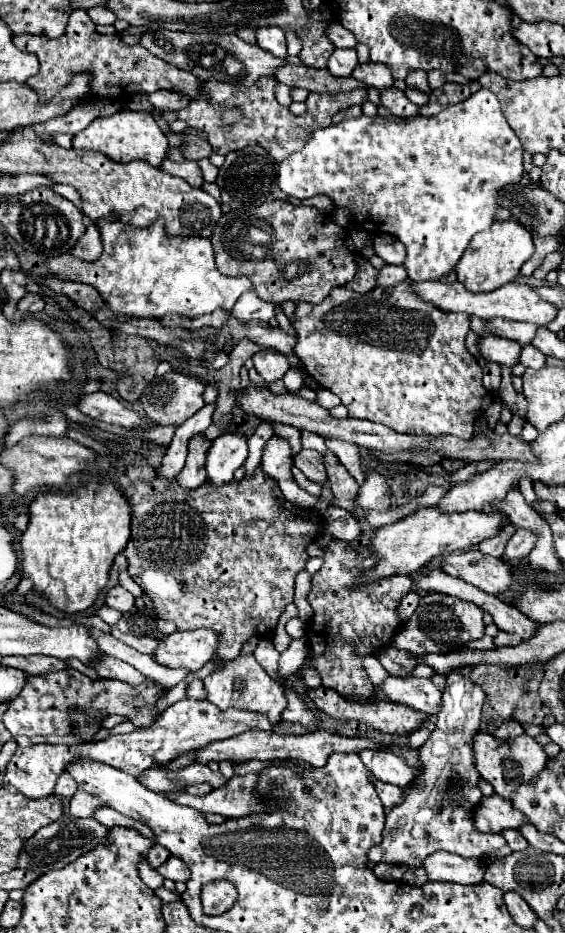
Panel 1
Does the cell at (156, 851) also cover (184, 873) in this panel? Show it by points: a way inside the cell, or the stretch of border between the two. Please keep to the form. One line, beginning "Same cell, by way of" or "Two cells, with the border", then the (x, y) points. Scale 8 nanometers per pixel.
Two cells, with the border (157, 869), (160, 866), (162, 866), (162, 864), (164, 864), (164, 862), (166, 862), (166, 860), (168, 860), (168, 858), (171, 855)

